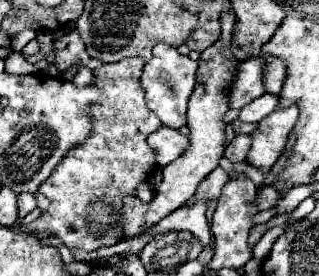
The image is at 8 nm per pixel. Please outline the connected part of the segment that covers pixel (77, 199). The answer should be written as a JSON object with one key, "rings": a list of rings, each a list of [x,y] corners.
{"rings":[[[128,57],[118,63],[108,63],[98,69],[94,69],[94,85],[100,89],[100,105],[92,109],[92,133],[88,135],[88,141],[84,145],[78,145],[76,149],[70,149],[64,155],[64,161],[56,165],[48,181],[40,185],[40,193],[44,193],[50,199],[50,207],[42,211],[42,215],[32,221],[30,225],[22,225],[24,233],[44,233],[52,231],[58,239],[64,241],[68,249],[82,249],[82,251],[96,251],[104,245],[116,245],[122,239],[120,229],[120,207],[122,199],[126,195],[136,195],[136,187],[142,181],[148,181],[156,169],[156,153],[152,153],[152,147],[146,143],[146,137],[154,133],[154,129],[162,127],[162,121],[146,107],[144,103],[144,89],[140,87],[140,73],[144,69],[144,59],[140,57]]]}

